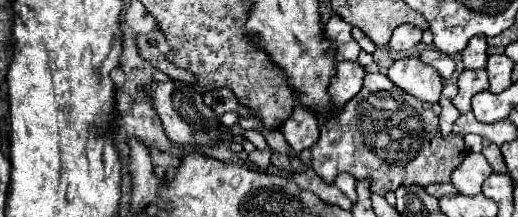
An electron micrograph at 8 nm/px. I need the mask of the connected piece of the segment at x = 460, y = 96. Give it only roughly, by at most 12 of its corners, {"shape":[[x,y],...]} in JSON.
{"shape":[[464,70],[452,104],[470,110],[474,94],[488,90],[486,70]]}

